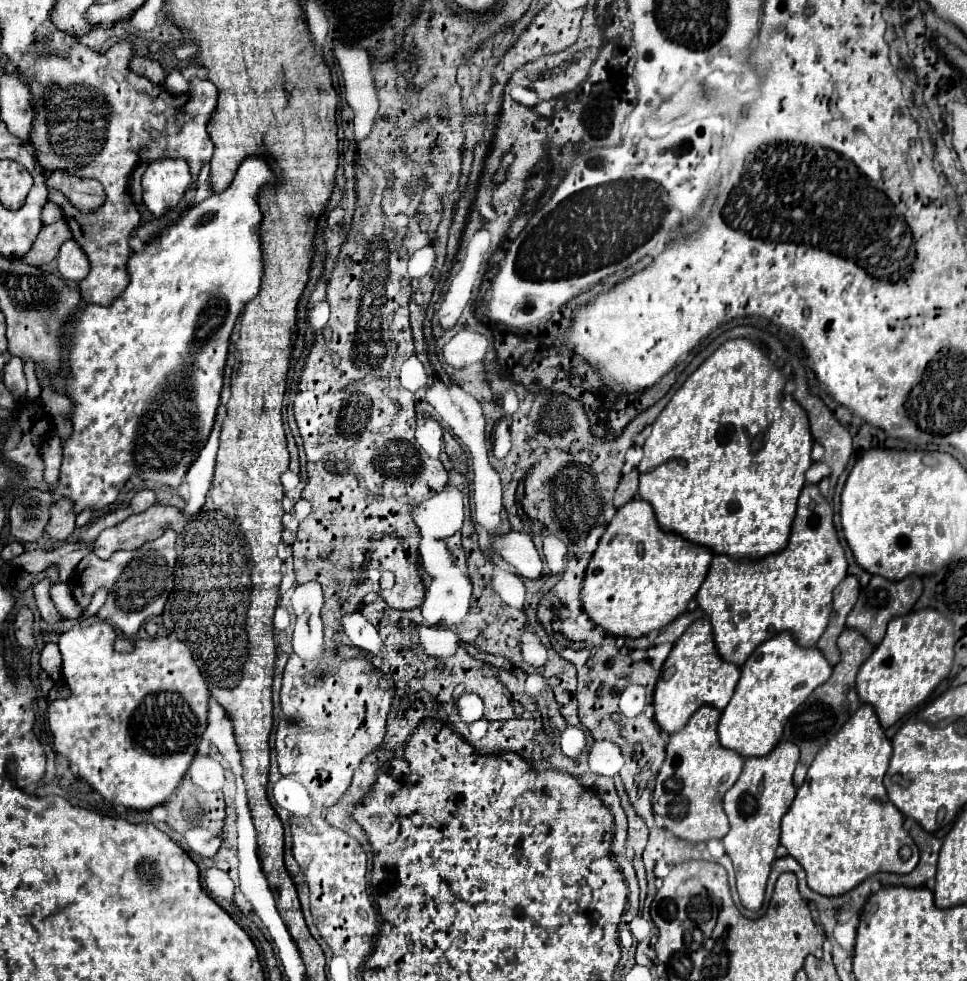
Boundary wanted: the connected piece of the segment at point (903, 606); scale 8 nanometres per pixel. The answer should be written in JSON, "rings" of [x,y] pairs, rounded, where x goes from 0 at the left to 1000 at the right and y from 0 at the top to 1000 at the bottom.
{"rings":[[[903,587],[899,597],[890,601],[884,620],[880,622],[880,626],[876,630],[876,640],[886,642],[903,659],[907,659],[909,652],[913,652],[913,648],[915,648],[919,632],[926,628],[934,628],[934,626],[942,624],[942,620],[950,612],[952,603],[954,603],[954,595],[952,595],[950,587],[938,587],[936,591],[930,591],[930,593],[921,593],[921,591],[915,591],[911,587]]]}

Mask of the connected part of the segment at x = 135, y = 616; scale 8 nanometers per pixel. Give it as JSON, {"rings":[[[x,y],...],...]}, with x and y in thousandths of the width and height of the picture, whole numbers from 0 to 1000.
{"rings":[[[175,540],[166,548],[148,555],[138,563],[119,563],[115,569],[104,571],[98,565],[90,565],[78,579],[71,589],[71,599],[80,616],[90,622],[96,606],[102,599],[111,601],[109,616],[100,622],[100,630],[117,636],[129,648],[140,648],[144,640],[156,630],[164,628],[171,620],[171,614],[179,601],[179,583],[181,583],[181,542]]]}

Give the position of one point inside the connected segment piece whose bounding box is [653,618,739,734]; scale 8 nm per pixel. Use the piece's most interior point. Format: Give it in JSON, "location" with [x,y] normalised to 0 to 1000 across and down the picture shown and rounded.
{"location":[721,690]}

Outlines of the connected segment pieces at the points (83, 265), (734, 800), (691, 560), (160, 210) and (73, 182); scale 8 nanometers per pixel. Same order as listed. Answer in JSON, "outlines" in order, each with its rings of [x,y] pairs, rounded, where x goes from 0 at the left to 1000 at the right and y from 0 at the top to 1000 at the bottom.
{"outlines":[[[[69,245],[63,251],[61,263],[59,263],[59,273],[65,283],[78,285],[78,287],[84,287],[92,279],[92,265],[78,245]]],[[[806,756],[801,760],[801,765],[795,767],[793,771],[772,773],[764,795],[760,797],[760,801],[748,813],[748,826],[750,826],[750,830],[754,834],[754,842],[756,842],[754,850],[748,854],[748,860],[750,860],[750,866],[752,866],[754,875],[758,877],[760,891],[762,891],[762,909],[764,909],[766,922],[772,928],[785,928],[787,922],[789,922],[791,901],[793,901],[795,887],[797,887],[797,881],[799,881],[799,875],[801,875],[801,866],[806,862],[808,832],[816,826],[816,822],[822,813],[822,807],[824,807],[824,803],[820,801],[820,785],[824,781],[824,775],[826,775],[826,762],[818,756]]],[[[655,508],[638,520],[634,530],[628,534],[626,544],[619,550],[619,557],[607,577],[605,595],[603,595],[603,622],[609,632],[624,640],[630,648],[663,650],[673,644],[681,644],[686,638],[694,636],[700,628],[710,622],[713,612],[721,606],[727,595],[737,565],[721,555],[715,555],[700,544],[690,544],[681,538],[673,514],[663,508]]],[[[158,163],[146,179],[148,208],[160,220],[169,220],[173,214],[181,212],[187,206],[195,188],[198,175],[191,163]]],[[[61,173],[47,181],[47,186],[53,192],[61,192],[69,200],[69,204],[84,216],[98,216],[109,206],[109,194],[100,183],[71,179],[69,175]]]]}

